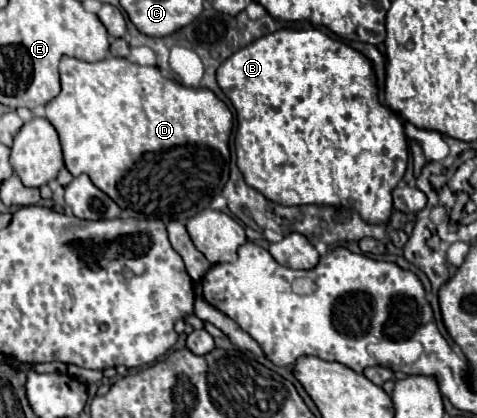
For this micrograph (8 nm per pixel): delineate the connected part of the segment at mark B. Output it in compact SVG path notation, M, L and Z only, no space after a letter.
M281 28L273 34L267 34L245 48L237 50L231 54L219 68L217 68L217 84L225 92L225 96L231 100L233 108L237 110L237 134L235 134L235 152L237 152L237 166L239 172L243 174L245 182L261 192L267 200L275 204L285 204L285 206L301 206L301 204L317 204L317 206L345 206L353 208L359 212L359 216L367 224L387 224L393 212L393 202L391 202L391 192L397 186L397 182L403 178L405 168L407 168L407 138L403 132L403 122L401 118L385 108L379 98L377 98L377 86L375 86L375 76L371 62L353 50L351 46L333 40L331 36L323 34L317 28L311 30L289 30Z

